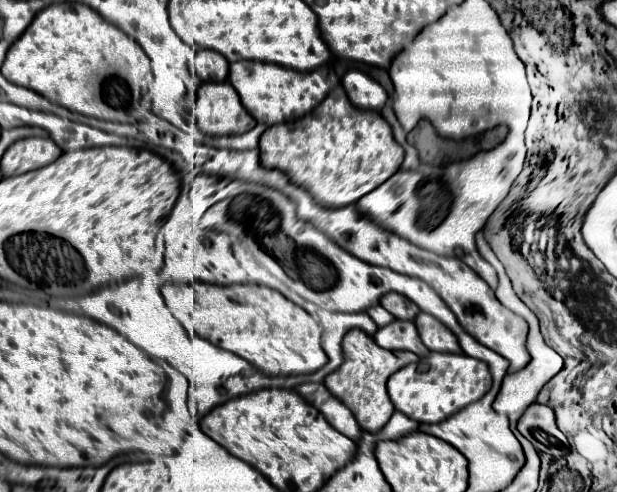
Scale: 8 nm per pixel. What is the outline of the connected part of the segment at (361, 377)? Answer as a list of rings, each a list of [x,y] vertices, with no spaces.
[[[351,329],[343,337],[343,353],[345,353],[343,365],[337,371],[333,371],[331,375],[327,375],[323,385],[351,409],[351,413],[355,415],[355,419],[363,431],[375,433],[375,431],[383,429],[383,425],[395,413],[395,407],[387,395],[387,379],[401,367],[419,361],[419,357],[411,351],[381,349],[373,341],[373,337],[361,329]]]

